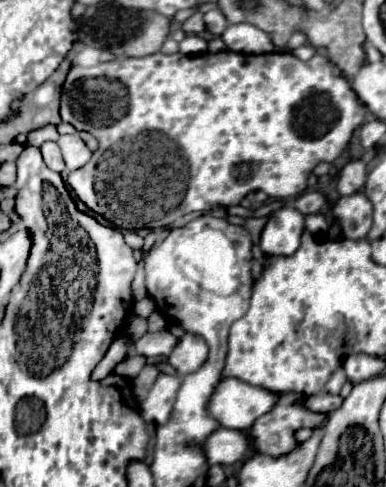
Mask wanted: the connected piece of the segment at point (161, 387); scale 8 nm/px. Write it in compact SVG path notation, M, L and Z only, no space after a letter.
M159 373L155 385L151 387L147 399L139 405L141 417L147 423L155 423L155 425L163 425L173 409L175 403L175 393L181 385L181 379L177 375L167 375L167 373Z

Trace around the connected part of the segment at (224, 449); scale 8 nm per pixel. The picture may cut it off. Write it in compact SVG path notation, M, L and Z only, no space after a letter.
M219 427L209 435L205 453L209 465L233 465L241 461L249 451L249 437L243 431Z

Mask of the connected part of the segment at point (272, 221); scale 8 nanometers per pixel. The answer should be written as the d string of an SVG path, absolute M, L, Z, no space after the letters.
M281 207L265 223L259 245L265 255L291 255L299 247L303 229L303 213L293 207Z

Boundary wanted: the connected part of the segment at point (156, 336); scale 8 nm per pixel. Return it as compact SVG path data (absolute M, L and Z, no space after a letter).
M163 329L157 333L145 333L141 339L133 343L133 351L147 359L159 359L159 357L167 357L175 345L177 339Z

